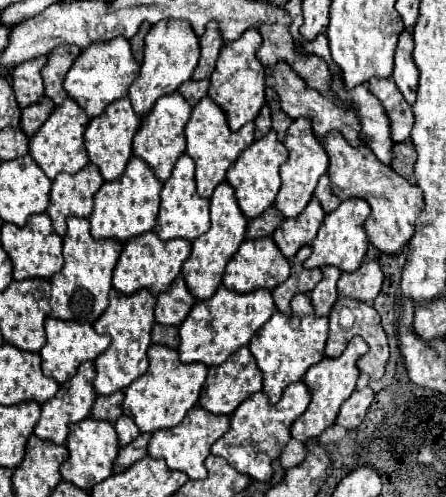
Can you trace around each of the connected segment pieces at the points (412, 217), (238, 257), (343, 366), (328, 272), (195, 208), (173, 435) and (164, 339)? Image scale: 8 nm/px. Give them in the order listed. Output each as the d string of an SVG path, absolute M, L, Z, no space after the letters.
M331 131L321 141L327 155L329 155L329 169L327 175L331 179L333 193L345 201L349 197L361 197L369 203L371 215L365 221L365 231L369 241L383 253L399 253L415 231L415 221L421 211L421 189L409 183L405 177L397 175L389 165L381 163L369 147L359 145L353 147L345 141L345 137L337 131Z
M261 237L261 239L255 239L255 241L243 241L239 251L227 263L227 269L225 269L225 275L223 275L223 285L227 289L237 291L237 293L251 293L255 289L273 291L279 283L283 283L289 277L289 271L291 271L291 265L281 255L281 251L275 247L273 239Z
M353 337L347 345L347 349L343 351L341 357L337 359L321 359L321 363L309 367L309 371L303 377L303 383L307 385L309 393L311 393L311 403L307 407L307 411L293 423L291 427L291 437L297 441L307 441L307 439L315 439L319 437L329 425L335 423L335 417L339 413L339 407L349 399L349 395L355 391L355 383L359 379L359 371L357 371L357 359L367 353L367 345L363 343L361 337Z
M331 265L323 267L321 271L323 271L323 279L321 279L321 281L315 285L315 289L309 293L317 317L329 315L333 303L337 301L337 281L339 281L339 277L341 277L341 269L331 267Z
M181 155L173 167L171 177L163 183L161 191L161 207L157 215L157 227L155 233L161 241L171 239L187 239L193 241L199 235L203 235L209 229L209 201L201 199L195 191L195 163L189 159L189 155Z
M195 405L193 409L187 411L185 419L177 427L153 433L153 437L149 441L149 455L153 459L155 457L165 459L169 469L179 469L189 479L205 479L207 477L205 459L209 455L209 449L221 435L227 433L227 429L229 429L229 417L227 415L215 415L215 413L209 413L203 407Z
M155 323L153 331L151 331L151 341L165 345L165 347L171 347L171 349L177 349L179 347L179 329Z

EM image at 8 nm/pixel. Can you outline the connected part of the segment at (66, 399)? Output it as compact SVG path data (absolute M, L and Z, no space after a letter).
M91 361L81 363L81 367L77 369L75 377L65 381L57 395L53 399L49 399L47 403L41 405L41 417L35 425L35 435L43 441L51 441L51 443L65 443L67 439L67 431L69 431L69 423L77 423L89 417L89 411L93 407L95 401L95 389L93 389L93 379L95 379L95 367Z

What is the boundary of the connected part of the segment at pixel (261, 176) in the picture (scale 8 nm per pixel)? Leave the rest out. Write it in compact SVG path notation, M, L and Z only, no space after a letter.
M269 131L265 137L255 141L251 147L247 147L237 161L227 171L227 183L235 189L235 199L239 203L241 213L247 219L259 217L265 209L269 209L275 201L275 195L279 191L281 179L279 179L279 167L287 159L285 145L277 139L275 131Z

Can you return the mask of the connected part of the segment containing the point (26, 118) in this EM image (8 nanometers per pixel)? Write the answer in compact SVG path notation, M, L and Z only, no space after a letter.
M41 99L41 101L37 101L37 103L33 103L33 105L29 105L29 107L25 107L23 111L21 111L21 123L19 123L19 129L27 135L27 137L31 137L45 121L47 121L47 117L51 115L51 111L53 111L53 101L51 99Z

